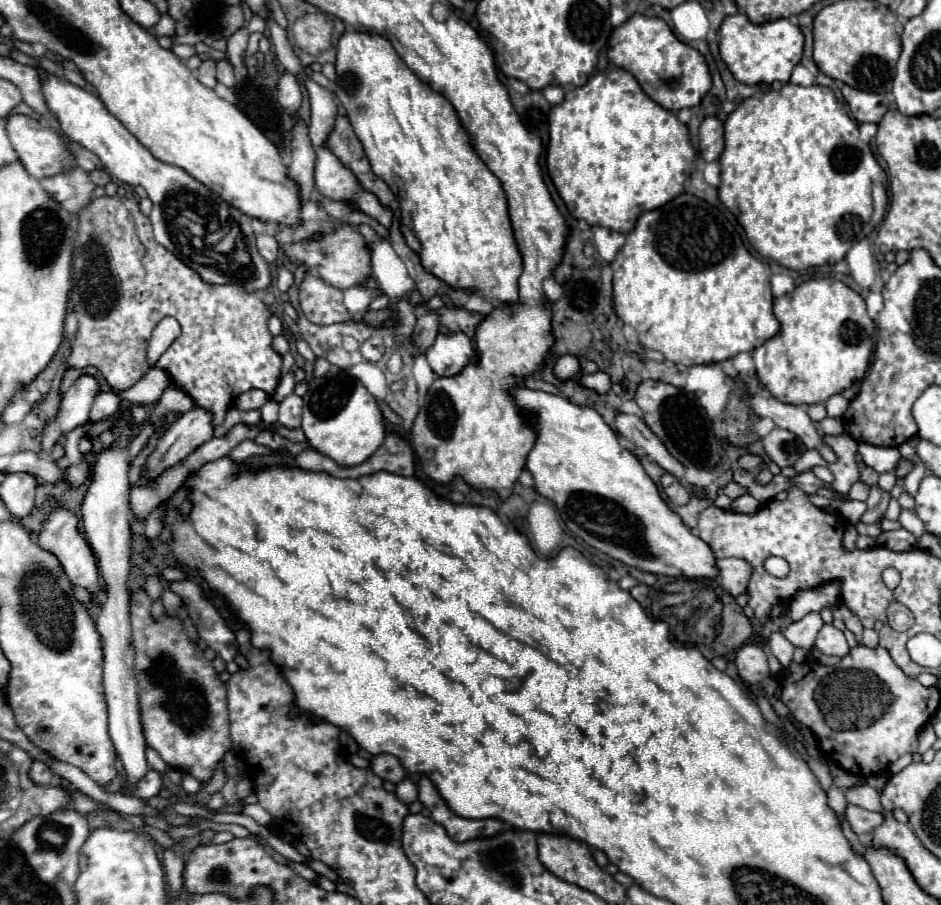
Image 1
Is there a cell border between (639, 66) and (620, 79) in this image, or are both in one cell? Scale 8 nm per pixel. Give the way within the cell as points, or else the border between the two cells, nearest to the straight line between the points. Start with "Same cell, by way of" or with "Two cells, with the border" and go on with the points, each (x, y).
Two cells, with the border (612, 66), (628, 70), (638, 80), (642, 90), (654, 102), (660, 104), (662, 108), (676, 113)

